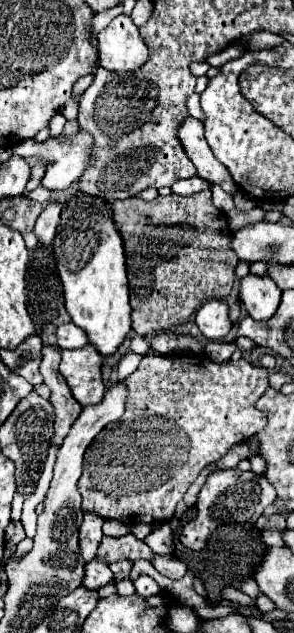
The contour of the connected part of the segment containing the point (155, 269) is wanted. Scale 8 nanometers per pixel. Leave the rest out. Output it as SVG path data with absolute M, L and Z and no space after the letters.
M202 190L192 196L156 196L152 202L138 196L112 202L114 220L124 238L132 330L136 336L146 338L162 330L184 326L204 302L222 300L230 294L234 268L238 264L238 256L230 250L230 232L154 222L148 218L150 212L166 210L216 210L210 198L210 190Z

